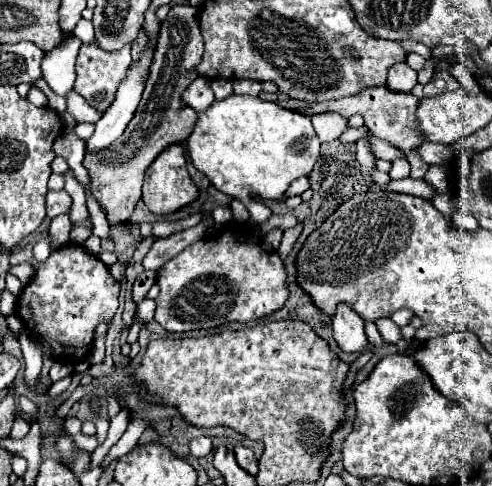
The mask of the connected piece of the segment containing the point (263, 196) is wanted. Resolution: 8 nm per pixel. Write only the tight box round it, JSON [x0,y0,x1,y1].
[186,95,320,224]

